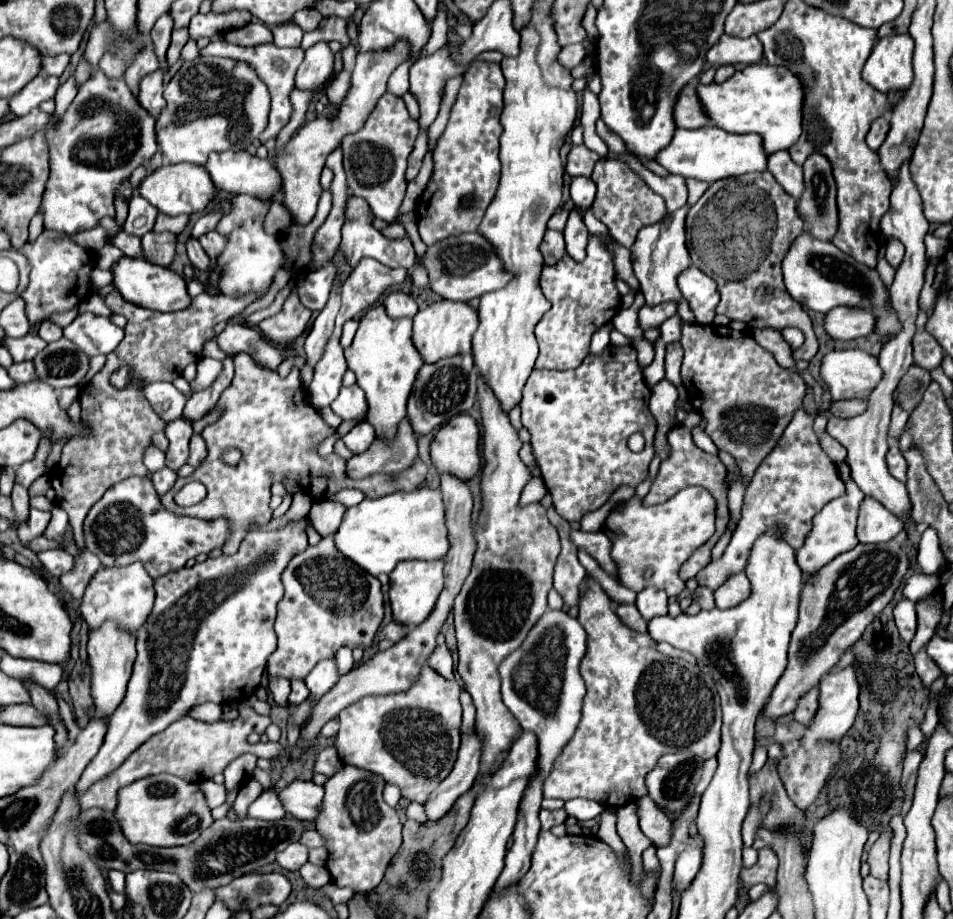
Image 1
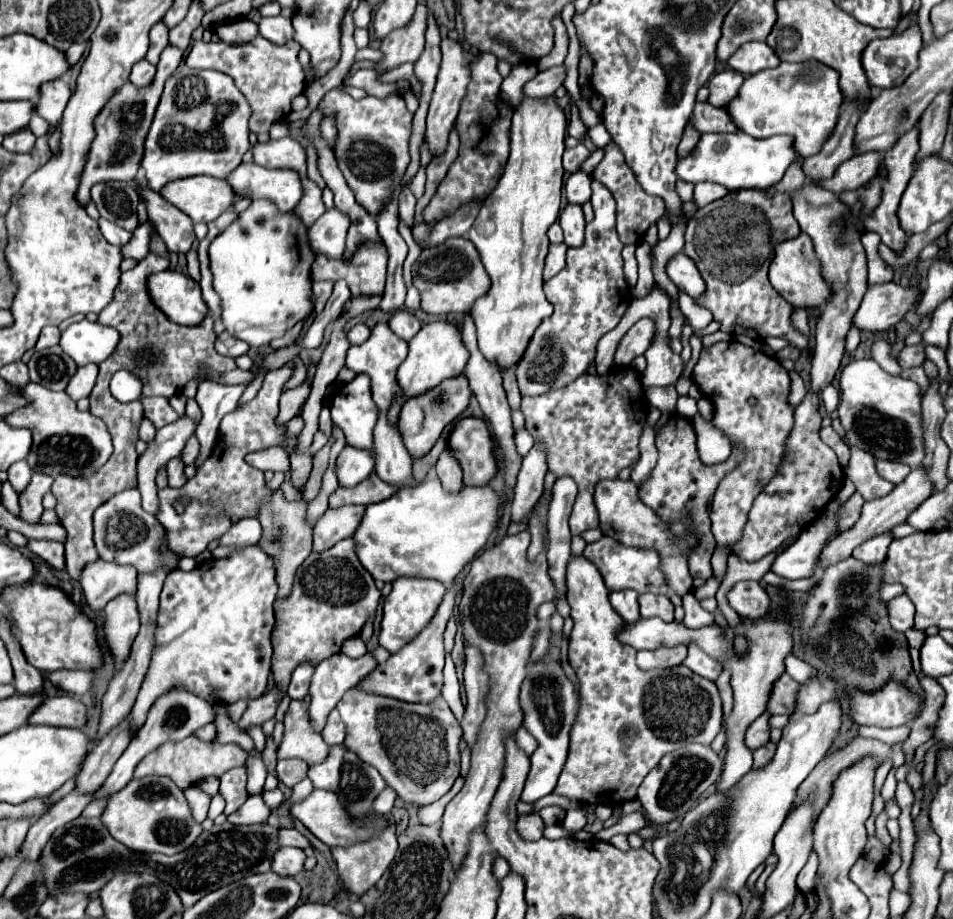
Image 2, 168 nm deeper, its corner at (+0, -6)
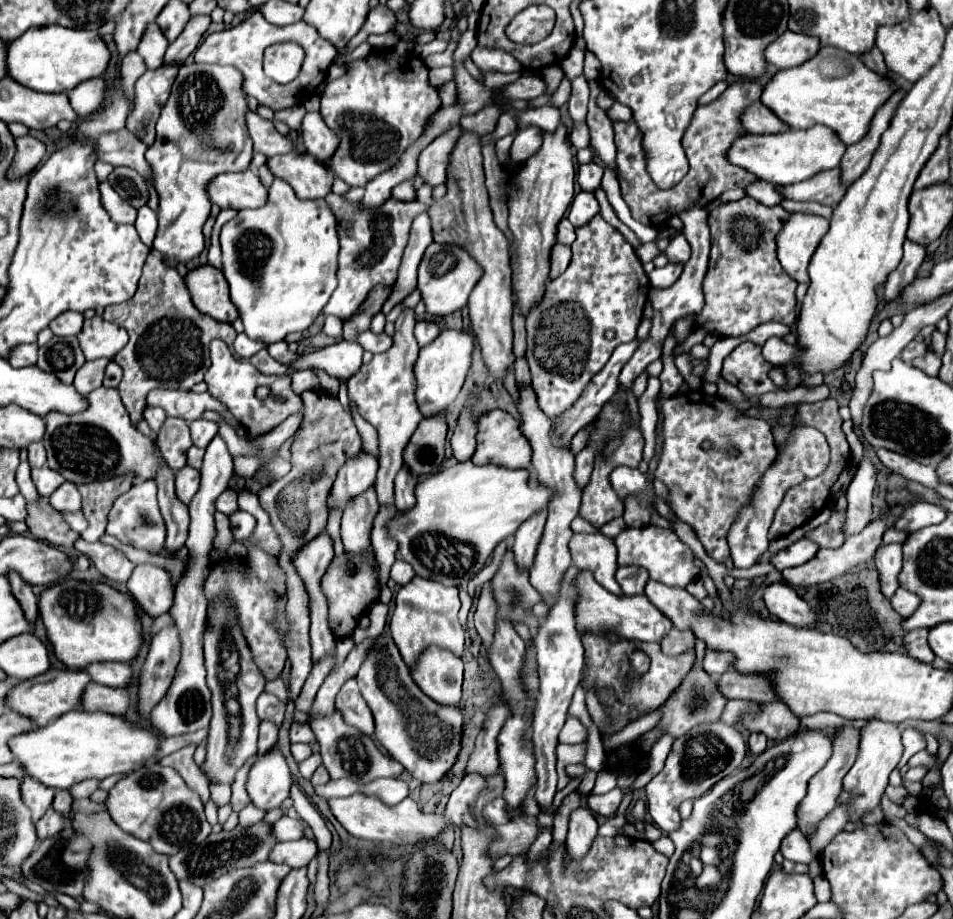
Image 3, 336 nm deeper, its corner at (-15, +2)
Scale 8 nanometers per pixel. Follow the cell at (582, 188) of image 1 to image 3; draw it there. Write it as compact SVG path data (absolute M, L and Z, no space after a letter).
M589 162L589 164L581 164L579 166L577 182L579 182L581 190L593 192L597 186L601 186L601 176L603 176L603 168L599 168L597 164Z

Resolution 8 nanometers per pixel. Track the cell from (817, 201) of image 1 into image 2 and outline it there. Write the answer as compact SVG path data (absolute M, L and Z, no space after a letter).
M846 102L842 106L836 128L832 136L824 142L822 150L814 156L804 158L802 170L812 182L822 182L822 180L832 178L836 174L836 168L854 156L854 148L852 148L854 130L856 130L860 116L862 112L858 110L858 104Z

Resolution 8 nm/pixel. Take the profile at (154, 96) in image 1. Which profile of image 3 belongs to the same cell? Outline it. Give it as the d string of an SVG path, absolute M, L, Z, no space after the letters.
M151 22L151 24L147 26L147 30L145 30L139 46L137 46L137 52L145 58L147 68L155 70L155 68L159 68L159 66L163 64L163 56L165 56L167 44L169 44L169 42L167 42L167 38L163 36L161 28L159 28L155 22Z

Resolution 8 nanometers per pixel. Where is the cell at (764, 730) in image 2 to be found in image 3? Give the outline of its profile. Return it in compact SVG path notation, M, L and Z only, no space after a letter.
M751 734L749 736L749 740L747 740L747 744L749 744L749 750L751 750L751 754L761 754L763 750L765 750L765 744L767 744L767 736L765 734Z

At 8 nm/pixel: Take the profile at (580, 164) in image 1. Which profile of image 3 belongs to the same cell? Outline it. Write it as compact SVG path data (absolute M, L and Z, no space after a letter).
M573 122L569 138L571 138L573 148L577 148L577 150L579 148L587 148L587 144L591 142L589 140L589 128L587 128L587 124L585 122Z

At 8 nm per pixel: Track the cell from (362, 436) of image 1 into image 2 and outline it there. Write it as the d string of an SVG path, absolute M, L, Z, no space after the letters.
M344 446L336 460L336 476L340 486L356 486L374 470L374 458L370 450L358 450L354 446Z

